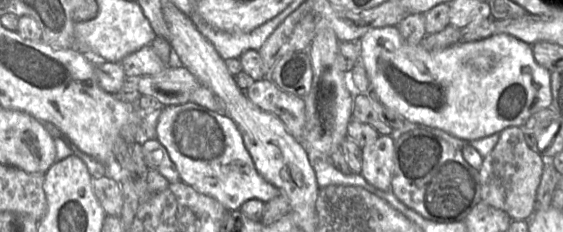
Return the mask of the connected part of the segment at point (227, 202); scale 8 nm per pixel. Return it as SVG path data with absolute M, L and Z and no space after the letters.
M191 101L164 106L155 138L167 150L180 180L199 193L214 198L227 210L239 210L249 199L266 203L280 193L257 172L236 123L223 112L211 111Z

